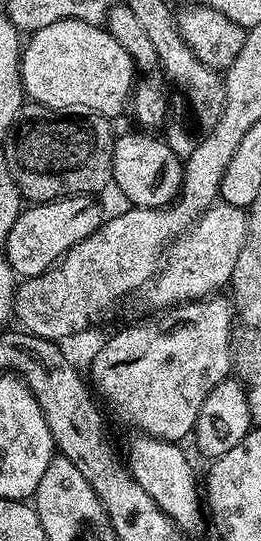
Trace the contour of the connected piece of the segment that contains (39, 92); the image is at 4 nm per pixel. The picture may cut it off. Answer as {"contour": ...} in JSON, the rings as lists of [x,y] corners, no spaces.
{"contour":[[[77,19],[49,23],[26,38],[19,70],[23,76],[24,94],[34,104],[64,111],[100,113],[105,118],[122,114],[128,108],[132,88],[137,81],[137,63],[103,25],[90,25]]]}

